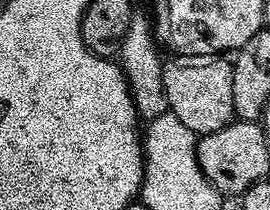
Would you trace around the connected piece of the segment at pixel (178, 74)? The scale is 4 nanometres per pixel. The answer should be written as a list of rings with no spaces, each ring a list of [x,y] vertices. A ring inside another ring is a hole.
[[[220,52],[170,56],[163,64],[163,87],[167,91],[169,112],[174,113],[198,135],[227,127],[235,117],[231,95],[232,78],[233,62]]]

